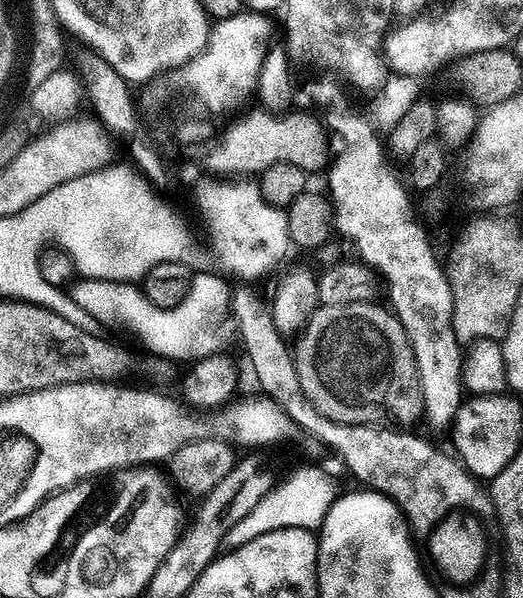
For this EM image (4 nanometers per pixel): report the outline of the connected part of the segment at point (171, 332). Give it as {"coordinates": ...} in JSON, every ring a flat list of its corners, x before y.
{"coordinates":[[207,271,194,274,187,295,171,309,156,307,138,284,127,281,81,277,70,286,69,296,75,305,83,307,108,329,131,333,150,354,175,363,191,363,218,352,221,317,227,315,231,307,231,288,219,276]]}

